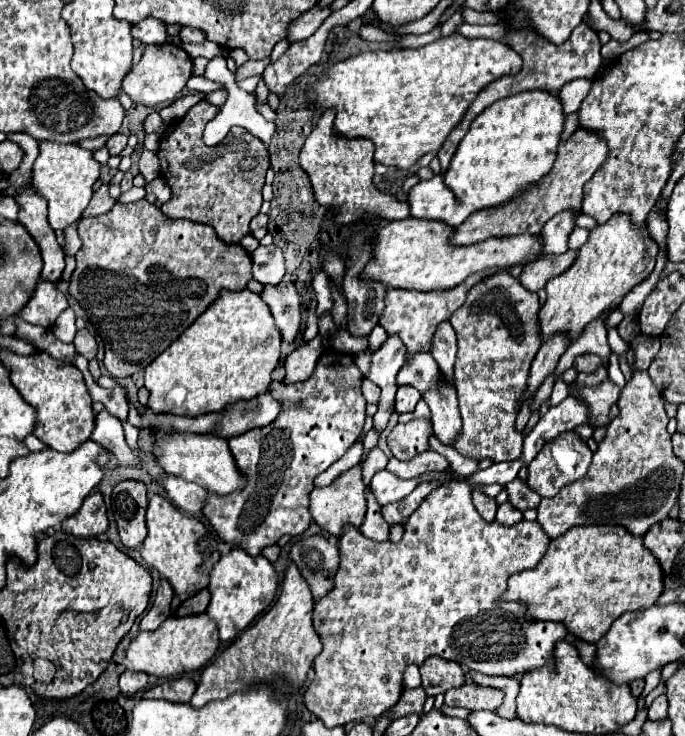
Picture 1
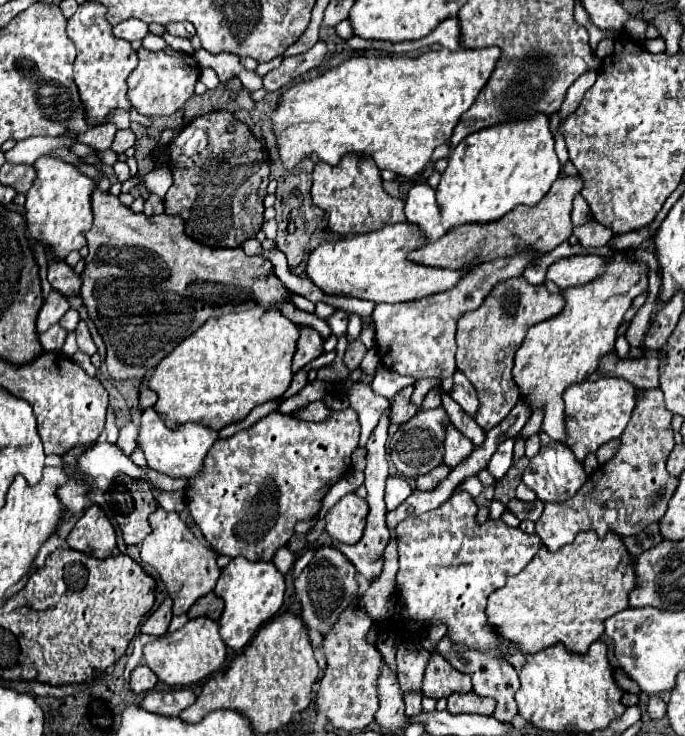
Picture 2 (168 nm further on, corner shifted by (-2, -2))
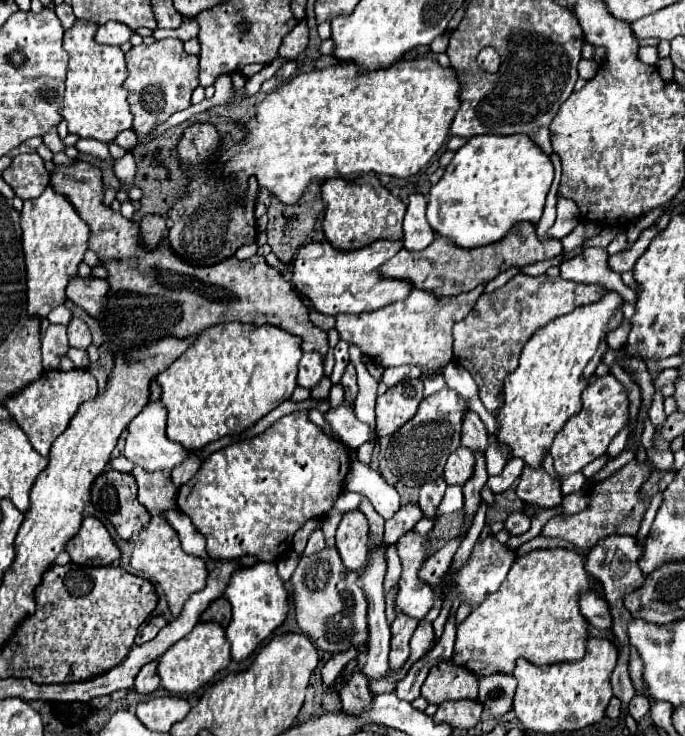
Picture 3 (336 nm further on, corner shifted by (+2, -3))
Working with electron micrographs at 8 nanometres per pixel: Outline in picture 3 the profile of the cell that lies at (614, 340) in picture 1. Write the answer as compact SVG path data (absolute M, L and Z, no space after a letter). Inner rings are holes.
M585 249L573 259L561 263L561 277L577 283L603 283L603 287L607 287L609 291L617 291L625 301L635 303L635 291L621 281L619 273L609 269L607 259L607 249Z

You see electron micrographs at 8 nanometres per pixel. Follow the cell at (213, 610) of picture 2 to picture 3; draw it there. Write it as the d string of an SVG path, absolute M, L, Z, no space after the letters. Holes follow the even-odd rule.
M227 599L213 601L207 611L203 611L201 621L217 621L221 627L227 627L231 621L231 605Z

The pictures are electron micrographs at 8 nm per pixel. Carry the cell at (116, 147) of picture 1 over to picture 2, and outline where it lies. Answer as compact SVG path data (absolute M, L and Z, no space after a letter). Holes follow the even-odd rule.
M117 130L111 150L117 152L117 154L123 154L123 152L125 152L127 148L131 148L133 144L135 144L135 134L133 134L131 130Z

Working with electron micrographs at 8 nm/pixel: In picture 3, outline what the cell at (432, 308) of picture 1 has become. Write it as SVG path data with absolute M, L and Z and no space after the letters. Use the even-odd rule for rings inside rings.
M475 287L469 293L457 295L455 299L435 299L429 291L411 291L407 299L395 301L377 311L359 313L359 315L337 315L337 331L351 345L357 345L363 355L369 355L381 367L397 365L417 365L423 373L437 367L445 367L453 359L453 335L451 329L455 323L463 321L469 311L475 307L475 301L485 287Z

